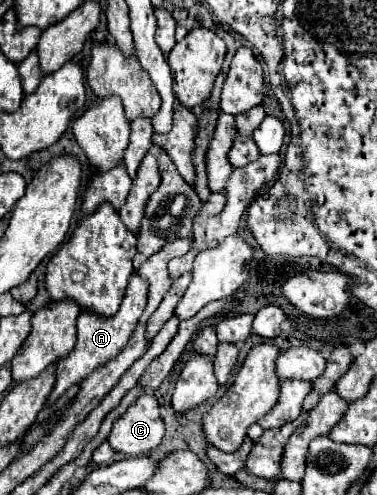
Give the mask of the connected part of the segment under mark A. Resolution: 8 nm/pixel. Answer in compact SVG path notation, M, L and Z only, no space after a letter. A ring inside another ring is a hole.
M133 272L125 298L121 302L121 308L115 316L111 318L101 318L97 314L91 312L81 312L77 318L77 344L71 352L71 356L65 356L63 360L59 360L57 364L57 382L53 392L49 394L45 406L53 406L73 384L81 384L87 376L91 376L95 370L99 370L103 364L111 362L117 358L117 354L127 346L131 334L135 332L135 326L139 322L139 316L143 314L143 308L147 304L147 282Z

